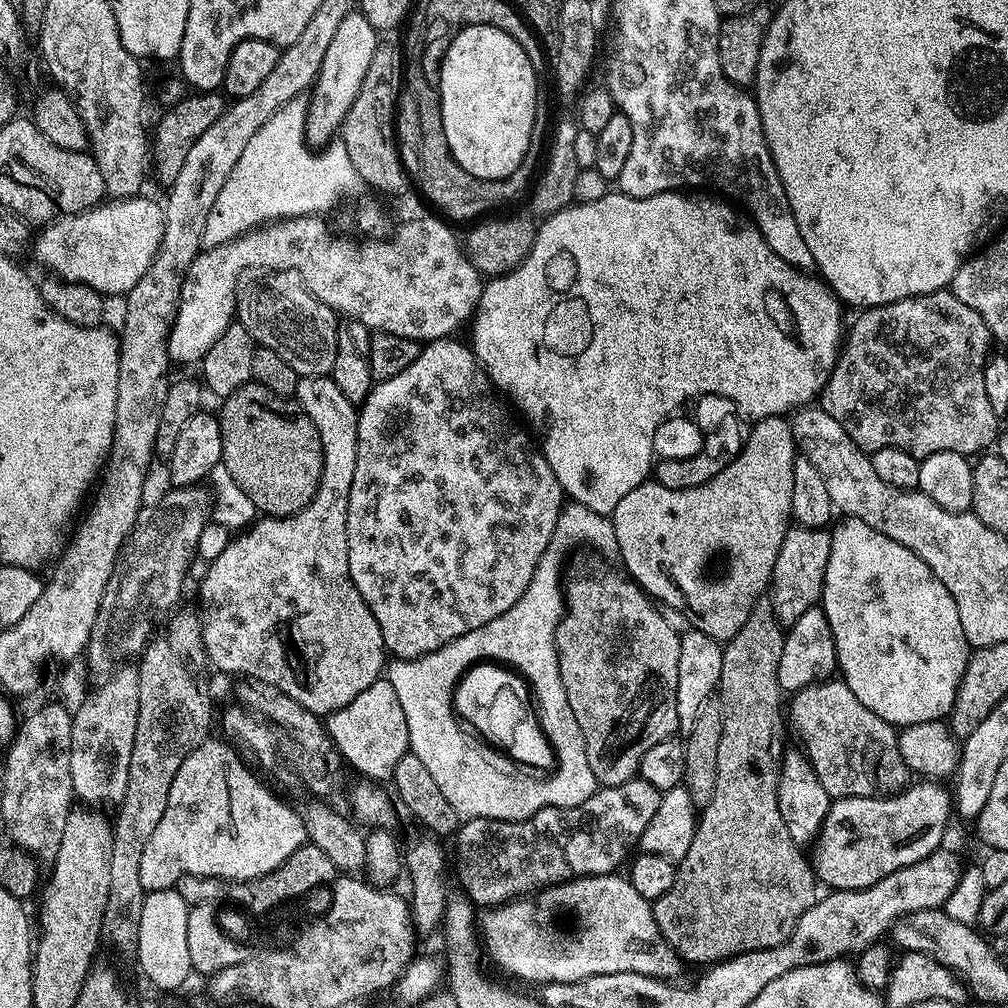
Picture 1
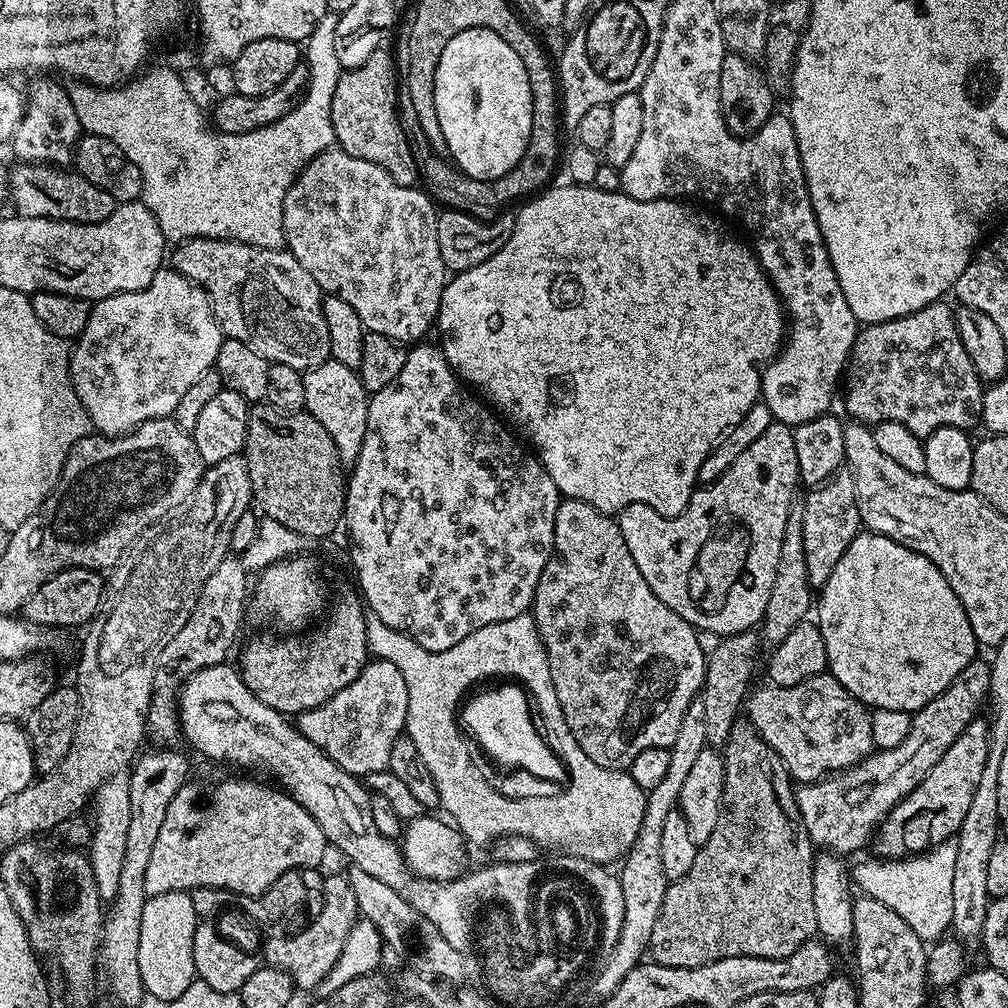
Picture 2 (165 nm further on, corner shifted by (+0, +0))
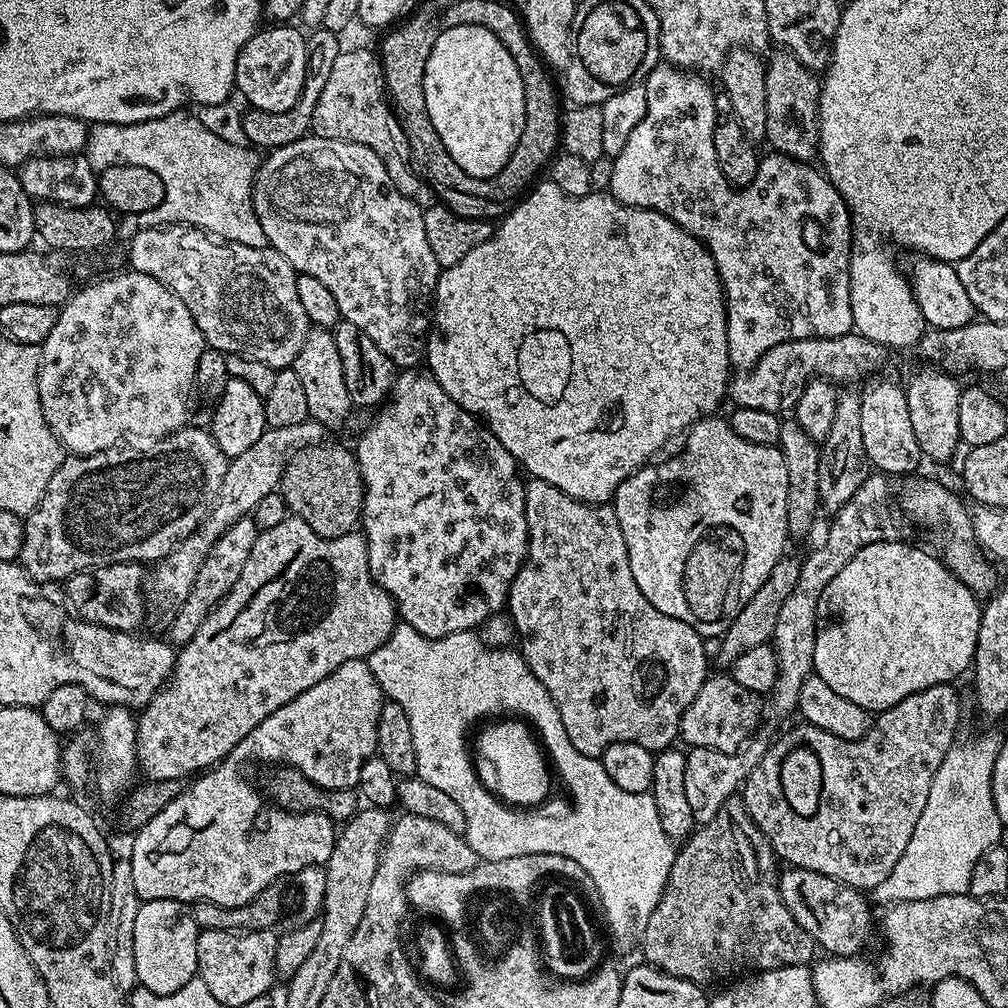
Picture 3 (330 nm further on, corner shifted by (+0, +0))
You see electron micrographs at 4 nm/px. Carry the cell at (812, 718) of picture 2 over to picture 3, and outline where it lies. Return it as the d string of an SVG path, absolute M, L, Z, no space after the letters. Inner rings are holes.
M730 674L709 675L682 716L679 737L690 748L718 750L719 753L739 752L750 733L759 727L760 712L764 710L760 700L759 693L739 685Z

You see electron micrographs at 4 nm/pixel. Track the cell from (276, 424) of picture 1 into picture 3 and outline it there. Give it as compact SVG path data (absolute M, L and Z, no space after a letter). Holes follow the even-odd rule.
M328 443L311 444L308 448L293 451L284 467L278 490L284 495L284 501L293 515L306 522L319 537L334 538L345 536L359 525L364 508L364 479L355 451L351 447Z

